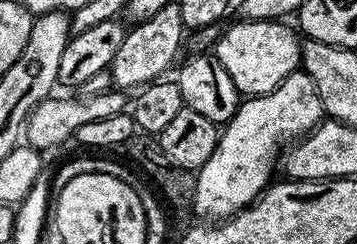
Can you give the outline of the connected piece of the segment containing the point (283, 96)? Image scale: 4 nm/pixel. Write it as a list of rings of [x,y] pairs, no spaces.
[[[304,69],[293,71],[271,93],[246,98],[232,119],[224,124],[211,161],[196,172],[194,212],[205,221],[224,221],[245,210],[270,186],[273,166],[276,163],[278,166],[283,148],[308,135],[322,119],[315,81],[311,81]]]

